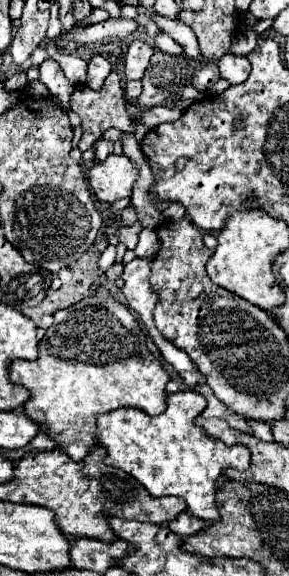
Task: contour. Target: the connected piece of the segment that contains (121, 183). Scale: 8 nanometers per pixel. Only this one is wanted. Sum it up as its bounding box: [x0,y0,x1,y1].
[88,153,140,203]

